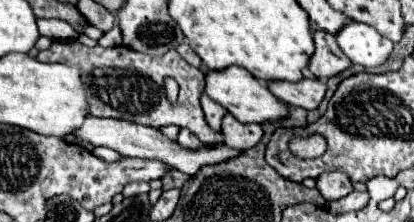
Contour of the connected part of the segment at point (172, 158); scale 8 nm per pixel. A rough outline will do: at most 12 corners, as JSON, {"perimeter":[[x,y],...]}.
{"perimeter":[[84,118],[76,138],[122,156],[162,160],[188,176],[240,154],[180,148],[156,128]]}

